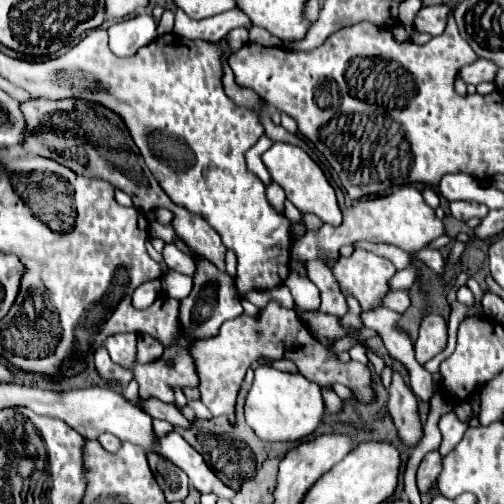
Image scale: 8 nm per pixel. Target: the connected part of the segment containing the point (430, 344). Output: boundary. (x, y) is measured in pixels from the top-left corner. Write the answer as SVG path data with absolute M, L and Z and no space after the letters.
M437 314L425 316L419 324L419 334L413 344L417 362L425 364L435 354L439 354L445 348L445 344L447 344L447 322Z

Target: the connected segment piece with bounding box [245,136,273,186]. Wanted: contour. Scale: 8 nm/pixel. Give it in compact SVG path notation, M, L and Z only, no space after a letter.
M263 136L247 154L245 154L245 158L247 158L247 168L265 184L265 186L269 186L271 184L271 176L269 176L269 172L267 172L267 168L263 166L263 162L261 162L261 154L272 146L273 142L267 138L267 136Z

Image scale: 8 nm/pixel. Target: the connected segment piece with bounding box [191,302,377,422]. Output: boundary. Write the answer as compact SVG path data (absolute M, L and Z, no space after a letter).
M269 302L265 308L259 310L257 316L243 314L223 322L219 336L197 342L195 348L191 348L191 354L195 358L199 380L201 380L199 384L201 402L211 410L213 416L227 416L229 422L235 420L237 392L243 384L245 372L259 358L267 358L267 360L287 358L297 364L299 372L307 380L317 384L327 384L327 386L339 382L347 386L361 404L371 404L377 398L373 390L371 370L367 364L353 362L353 360L349 364L341 362L331 346L325 346L317 338L313 338L307 326L301 324L299 316L291 308L281 306L279 302Z

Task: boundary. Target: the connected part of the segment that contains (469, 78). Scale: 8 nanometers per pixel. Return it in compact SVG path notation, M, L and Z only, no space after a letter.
M479 58L477 62L473 62L473 64L469 64L469 66L463 66L463 68L459 70L457 78L461 78L465 84L477 86L477 84L481 84L481 82L493 82L495 70L497 70L497 66L495 66L493 62Z

